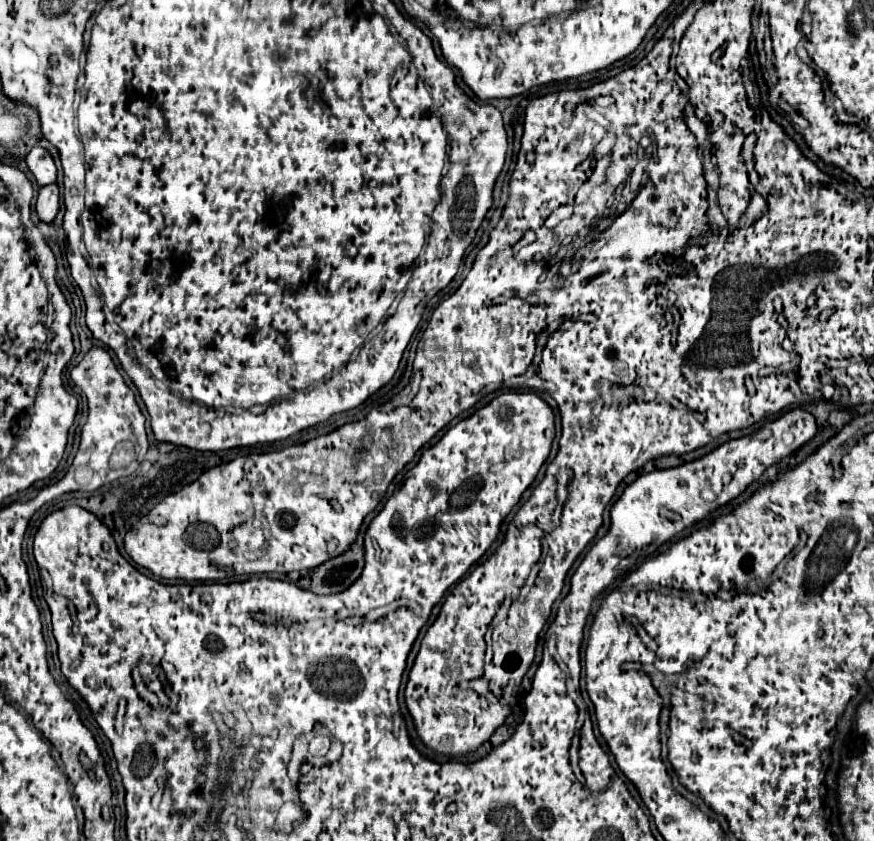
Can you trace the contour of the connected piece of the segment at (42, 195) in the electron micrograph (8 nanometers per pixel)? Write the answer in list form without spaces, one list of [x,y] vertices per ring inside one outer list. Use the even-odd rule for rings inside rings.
[[[57,184],[43,186],[39,190],[35,208],[37,208],[37,214],[43,222],[51,222],[59,212],[59,186]]]

